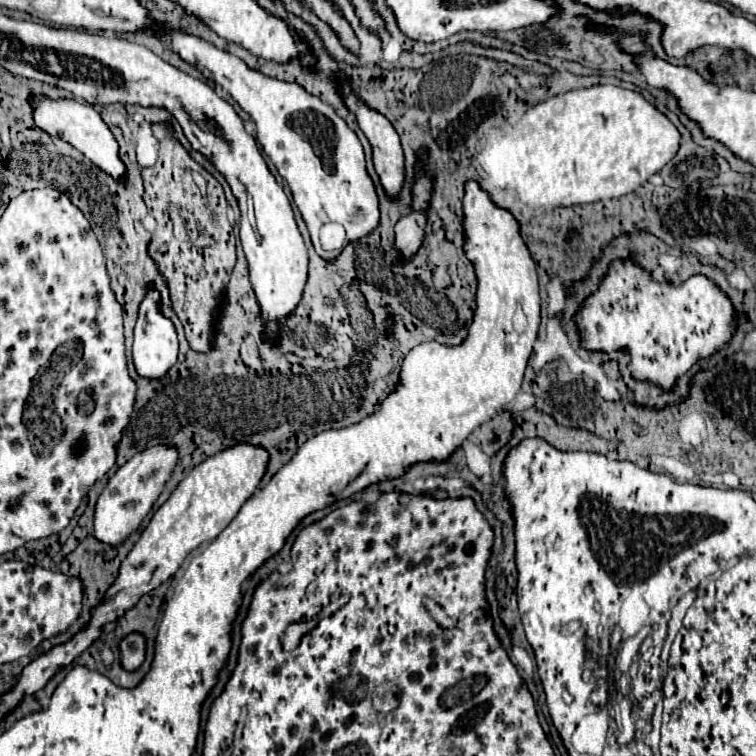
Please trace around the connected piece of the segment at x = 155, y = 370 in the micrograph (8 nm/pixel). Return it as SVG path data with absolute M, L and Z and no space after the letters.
M151 290L147 298L141 302L139 318L135 324L135 340L133 340L133 364L139 376L149 380L161 380L169 372L169 368L177 362L177 332L171 320L167 320L159 312L159 292Z

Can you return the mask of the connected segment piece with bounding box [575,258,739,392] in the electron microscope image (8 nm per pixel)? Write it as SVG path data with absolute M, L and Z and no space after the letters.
M627 258L615 260L615 264L603 276L599 290L589 294L581 302L579 310L575 312L575 318L581 320L583 336L587 338L589 350L599 352L627 350L627 354L631 356L629 368L637 382L651 382L663 388L665 392L671 392L675 382L685 372L689 372L697 360L709 358L727 346L727 342L733 338L737 330L739 312L729 300L729 296L703 274L693 274L681 284L671 284L667 280L655 280L651 272L635 264L633 258Z

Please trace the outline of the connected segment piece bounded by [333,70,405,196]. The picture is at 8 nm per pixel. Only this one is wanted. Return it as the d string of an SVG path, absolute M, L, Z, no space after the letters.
M341 70L335 72L333 78L335 78L335 84L337 84L337 88L339 88L337 92L339 92L339 96L343 98L343 104L355 114L359 128L363 130L363 134L367 136L367 140L369 140L371 146L373 146L373 164L375 164L375 170L377 170L377 174L379 174L379 178L381 178L381 184L383 184L385 192L387 192L389 196L395 196L395 194L401 190L403 182L405 182L405 166L403 166L401 142L399 142L399 136L397 136L393 124L391 124L381 112L369 108L359 96L355 96L355 90L353 90L353 86L351 86L351 80L349 80Z

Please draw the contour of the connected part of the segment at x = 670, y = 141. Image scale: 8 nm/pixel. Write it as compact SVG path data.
M597 84L569 90L531 106L513 130L487 138L485 148L477 154L477 162L485 170L485 178L491 182L493 190L509 188L519 194L521 202L533 208L553 208L619 198L637 190L677 154L679 142L681 134L677 126L639 92Z

